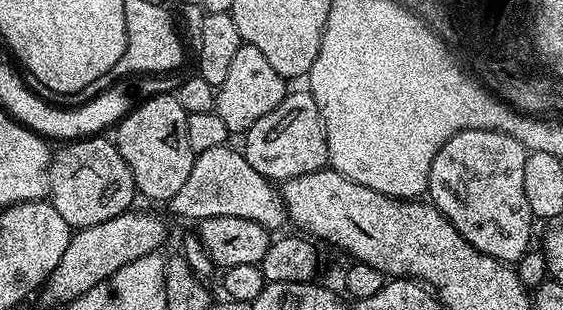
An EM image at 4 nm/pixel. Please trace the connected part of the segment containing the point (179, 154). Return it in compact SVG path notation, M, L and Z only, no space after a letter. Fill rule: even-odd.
M149 94L144 97L145 100L130 108L129 113L125 115L116 125L115 143L119 154L123 154L123 162L131 170L131 178L135 182L137 192L145 195L149 200L161 200L167 202L179 194L180 188L191 178L191 170L195 153L187 143L187 118L189 113L179 106L176 95L173 94Z

